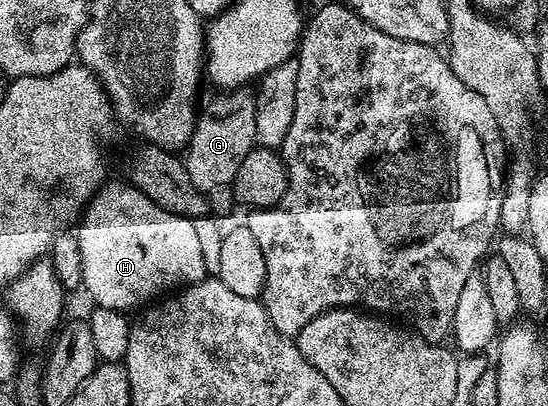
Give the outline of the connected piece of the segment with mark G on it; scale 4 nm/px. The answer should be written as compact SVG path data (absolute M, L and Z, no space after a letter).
M233 89L218 95L221 96L206 111L204 108L200 112L193 136L189 139L183 155L185 168L195 189L206 193L217 191L220 187L228 188L235 173L239 173L239 165L243 165L243 157L247 157L247 153L253 150L257 143L257 101L254 92L249 92L249 89Z

